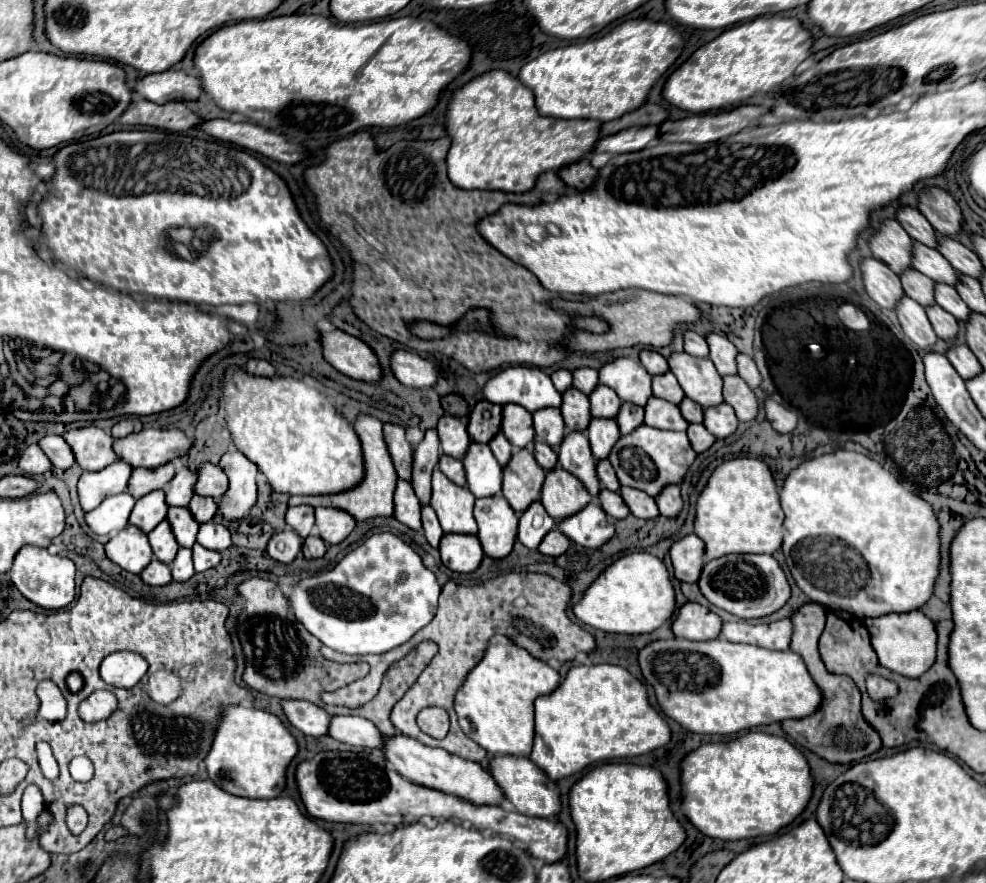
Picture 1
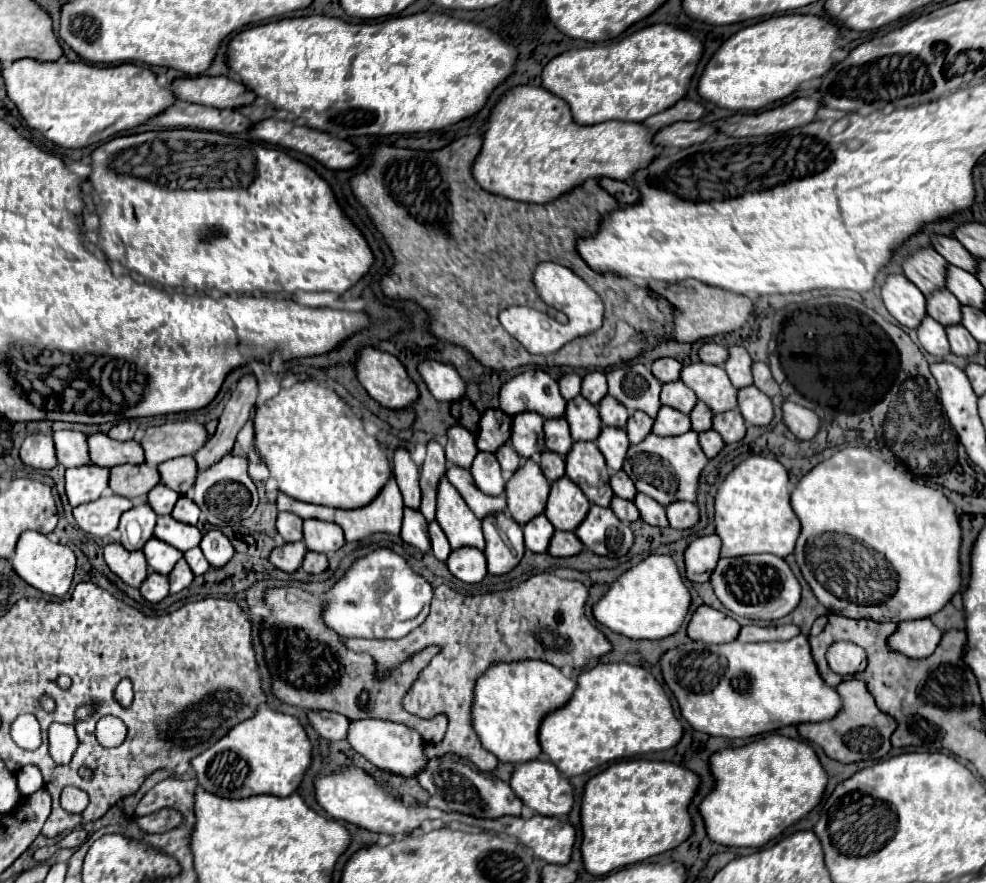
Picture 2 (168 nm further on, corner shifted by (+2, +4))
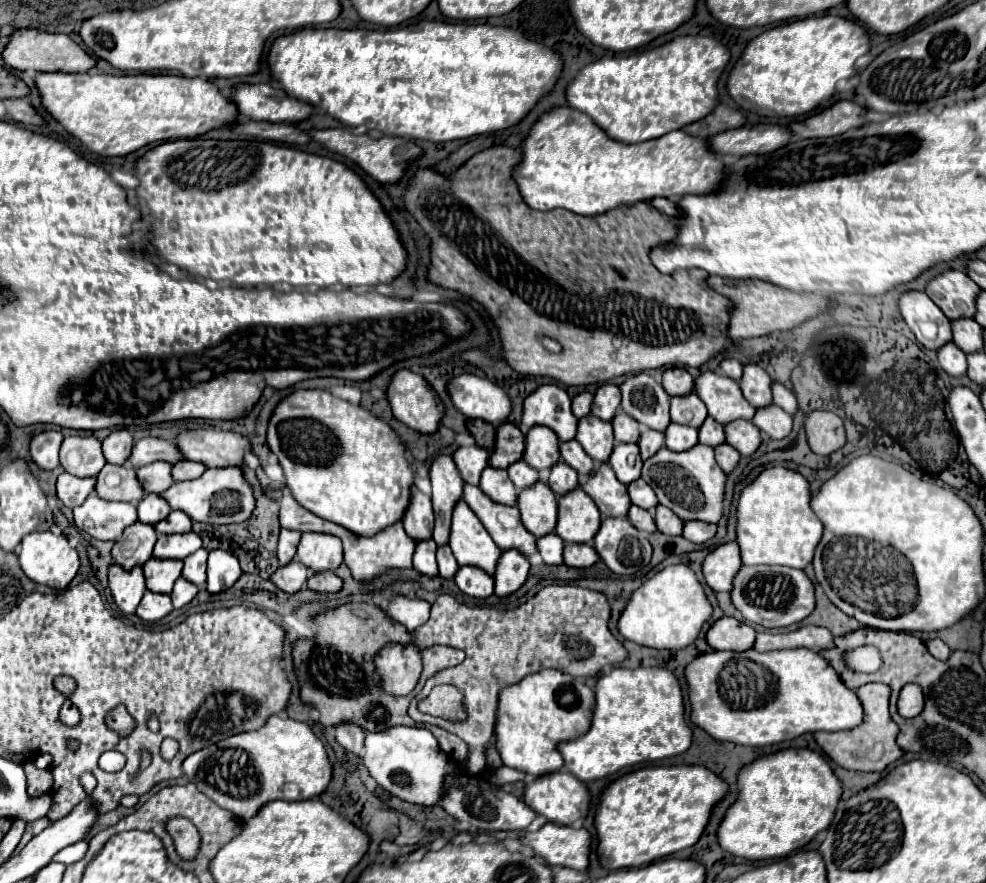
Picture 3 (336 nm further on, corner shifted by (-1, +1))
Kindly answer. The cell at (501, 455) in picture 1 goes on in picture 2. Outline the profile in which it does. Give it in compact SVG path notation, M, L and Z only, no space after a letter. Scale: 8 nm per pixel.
M505 443L505 445L495 453L495 457L497 457L497 461L499 461L505 477L511 477L511 475L521 467L521 457L517 455L517 451L515 451L509 443Z

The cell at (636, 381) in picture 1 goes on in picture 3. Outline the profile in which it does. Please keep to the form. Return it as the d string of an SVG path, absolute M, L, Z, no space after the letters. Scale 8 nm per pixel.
M646 372L634 374L620 384L622 392L622 410L638 420L646 428L664 432L670 424L670 396L662 384L654 382Z

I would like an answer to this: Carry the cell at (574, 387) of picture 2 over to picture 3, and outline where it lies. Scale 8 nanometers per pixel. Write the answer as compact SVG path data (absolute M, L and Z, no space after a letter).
M580 392L572 398L572 412L576 418L586 416L590 412L590 404L592 404L592 394L590 392Z

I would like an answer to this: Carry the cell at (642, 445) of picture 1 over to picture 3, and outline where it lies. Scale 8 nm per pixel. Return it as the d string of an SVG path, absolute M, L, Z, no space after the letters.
M696 444L686 452L660 448L654 456L642 462L642 480L654 490L658 502L670 508L682 520L702 520L716 524L722 516L726 474L716 464L714 450L706 444Z

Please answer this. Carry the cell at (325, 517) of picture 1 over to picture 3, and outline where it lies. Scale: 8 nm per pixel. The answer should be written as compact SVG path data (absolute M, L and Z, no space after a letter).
M304 532L296 558L312 572L336 570L342 564L342 542L338 536L322 532Z

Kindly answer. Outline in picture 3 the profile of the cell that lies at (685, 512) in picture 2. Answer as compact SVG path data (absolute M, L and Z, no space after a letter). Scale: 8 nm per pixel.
M686 520L684 522L682 536L688 538L690 542L702 544L702 542L710 540L714 534L716 534L716 524L708 524L708 522L700 522L700 520Z

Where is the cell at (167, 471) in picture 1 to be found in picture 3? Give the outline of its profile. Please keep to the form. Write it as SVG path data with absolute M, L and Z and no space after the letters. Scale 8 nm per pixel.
M106 464L100 470L96 492L104 500L118 502L138 502L144 498L144 488L136 478L136 470L116 464Z

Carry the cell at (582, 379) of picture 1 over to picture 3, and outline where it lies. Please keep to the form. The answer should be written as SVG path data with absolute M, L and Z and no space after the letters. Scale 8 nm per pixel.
M602 384L592 400L592 414L600 420L612 420L620 404L620 390L614 384Z

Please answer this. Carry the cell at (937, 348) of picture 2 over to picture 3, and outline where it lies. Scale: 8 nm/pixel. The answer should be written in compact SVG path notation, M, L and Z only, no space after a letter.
M950 340L946 342L942 348L936 350L938 362L940 366L950 374L950 376L960 376L966 372L966 354L960 352L960 348L956 348L956 344Z

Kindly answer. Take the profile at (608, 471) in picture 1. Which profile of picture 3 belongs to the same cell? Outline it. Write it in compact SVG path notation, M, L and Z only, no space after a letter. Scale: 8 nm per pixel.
M634 480L630 482L628 486L628 496L630 496L630 502L644 508L644 510L652 510L658 500L656 500L656 494L652 492L652 488L648 488L648 484L644 484L644 480Z

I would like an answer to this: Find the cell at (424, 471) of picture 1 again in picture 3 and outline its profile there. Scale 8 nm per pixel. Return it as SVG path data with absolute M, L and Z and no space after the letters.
M440 454L434 458L430 466L432 480L432 506L434 506L434 532L432 538L438 546L448 542L448 520L452 516L452 504L460 500L462 484L460 472L452 460L452 456Z

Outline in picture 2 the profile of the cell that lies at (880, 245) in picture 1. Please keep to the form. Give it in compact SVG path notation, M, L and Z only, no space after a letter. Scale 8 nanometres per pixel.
M919 249L903 263L905 277L913 281L925 297L947 287L947 267L949 263L935 249Z

